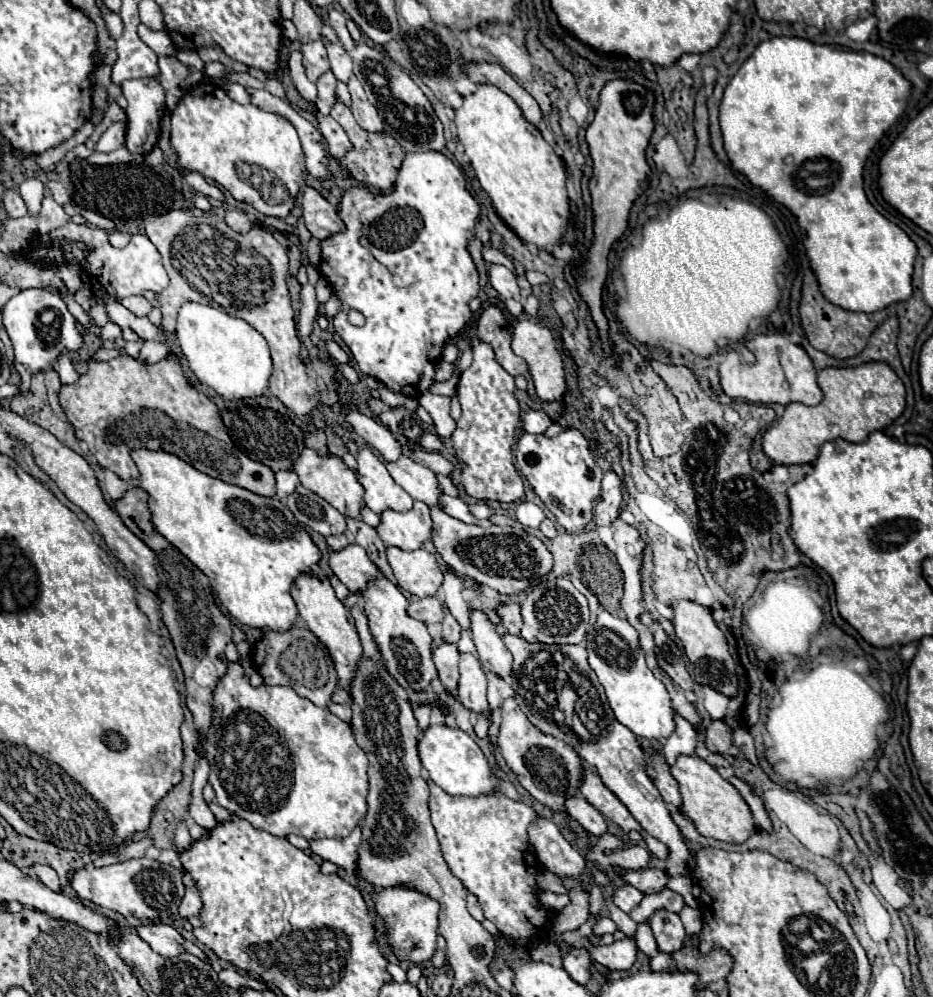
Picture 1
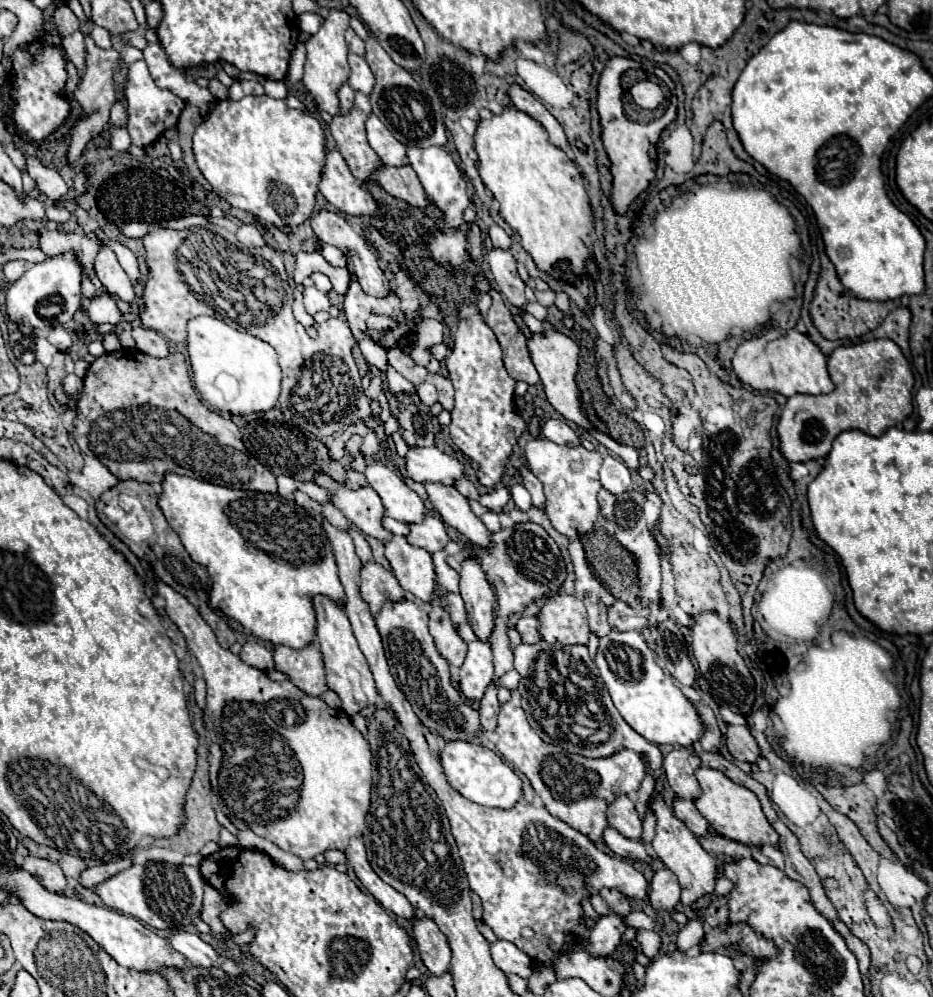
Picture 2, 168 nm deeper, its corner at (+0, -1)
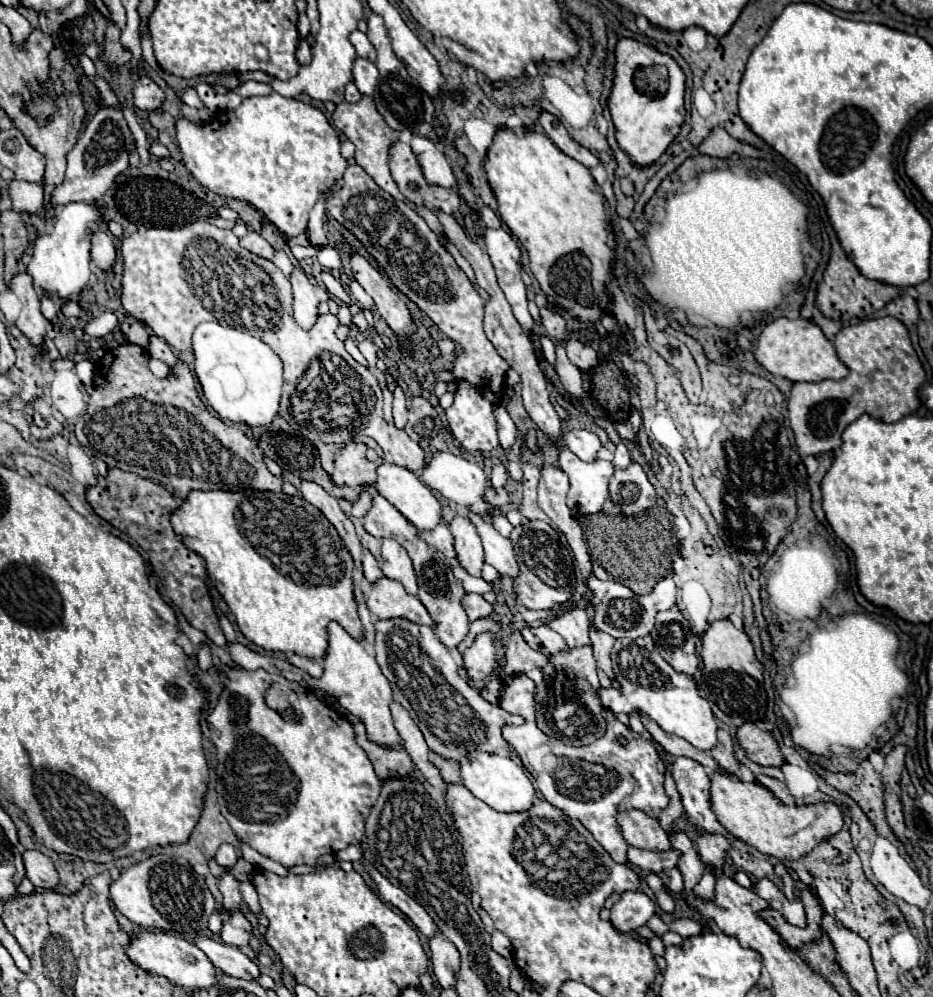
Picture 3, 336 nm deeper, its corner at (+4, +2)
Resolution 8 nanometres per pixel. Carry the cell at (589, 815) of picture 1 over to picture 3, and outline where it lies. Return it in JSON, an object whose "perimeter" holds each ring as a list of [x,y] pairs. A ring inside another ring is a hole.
{"perimeter":[[[628,849],[628,863],[636,865],[644,871],[652,871],[652,873],[662,873],[662,871],[670,871],[678,865],[680,859],[680,851],[672,849],[666,853],[656,853],[656,851],[648,851],[648,849]]]}

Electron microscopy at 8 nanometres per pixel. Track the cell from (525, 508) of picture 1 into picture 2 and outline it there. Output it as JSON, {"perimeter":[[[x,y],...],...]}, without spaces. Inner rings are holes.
{"perimeter":[[[516,484],[516,486],[512,486],[512,498],[514,498],[514,502],[516,502],[516,506],[522,510],[522,512],[528,512],[530,508],[532,508],[532,502],[530,502],[530,494],[528,494],[528,490],[522,486],[522,484]]]}

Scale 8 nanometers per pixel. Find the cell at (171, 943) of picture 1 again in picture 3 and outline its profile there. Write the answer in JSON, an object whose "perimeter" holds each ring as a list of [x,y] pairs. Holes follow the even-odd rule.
{"perimeter":[[[198,937],[194,941],[212,961],[230,977],[256,981],[260,977],[260,965],[252,961],[246,953],[242,953],[238,947],[224,945],[222,941],[214,941],[210,937]]]}

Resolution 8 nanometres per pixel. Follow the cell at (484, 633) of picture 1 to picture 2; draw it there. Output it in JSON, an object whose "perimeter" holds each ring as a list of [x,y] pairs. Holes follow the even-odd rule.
{"perimeter":[[[472,558],[462,560],[460,570],[460,594],[466,604],[466,620],[472,626],[480,642],[490,642],[494,632],[492,604],[496,600],[492,586],[488,584],[480,564]]]}

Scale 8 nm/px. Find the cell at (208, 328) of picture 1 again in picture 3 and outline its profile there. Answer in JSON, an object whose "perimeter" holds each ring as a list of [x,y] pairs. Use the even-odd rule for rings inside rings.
{"perimeter":[[[200,323],[192,337],[196,375],[212,409],[224,421],[250,427],[270,425],[282,395],[282,359],[264,341],[220,323]]]}

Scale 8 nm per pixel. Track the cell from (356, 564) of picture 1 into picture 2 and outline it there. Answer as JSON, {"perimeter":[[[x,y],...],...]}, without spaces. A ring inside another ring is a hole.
{"perimeter":[[[378,562],[362,564],[360,580],[360,598],[368,604],[372,614],[378,614],[386,600],[402,600],[406,596],[396,576]]]}

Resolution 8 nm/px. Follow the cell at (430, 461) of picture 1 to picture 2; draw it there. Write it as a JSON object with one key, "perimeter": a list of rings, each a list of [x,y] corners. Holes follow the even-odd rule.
{"perimeter":[[[458,478],[456,482],[454,482],[454,488],[462,494],[462,496],[466,496],[466,498],[474,498],[474,500],[478,500],[478,492],[476,492],[476,488],[474,488],[474,484],[468,480],[468,478]]]}

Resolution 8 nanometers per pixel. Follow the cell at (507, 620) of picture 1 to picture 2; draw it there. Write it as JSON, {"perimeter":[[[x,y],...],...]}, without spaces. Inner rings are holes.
{"perimeter":[[[522,616],[520,620],[518,620],[518,624],[516,624],[516,630],[520,632],[520,636],[522,636],[522,642],[526,642],[526,644],[536,644],[538,640],[542,640],[540,636],[538,636],[538,622],[536,622],[536,618],[534,616]]]}

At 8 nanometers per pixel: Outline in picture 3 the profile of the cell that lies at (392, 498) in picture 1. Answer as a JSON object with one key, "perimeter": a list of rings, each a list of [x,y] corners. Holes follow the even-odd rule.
{"perimeter":[[[380,465],[376,489],[418,529],[434,529],[442,521],[442,503],[406,467]]]}

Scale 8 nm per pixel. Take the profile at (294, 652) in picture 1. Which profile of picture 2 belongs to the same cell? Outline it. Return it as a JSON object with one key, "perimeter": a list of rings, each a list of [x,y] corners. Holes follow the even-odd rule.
{"perimeter":[[[308,644],[300,650],[288,646],[274,648],[276,670],[286,674],[292,684],[296,684],[308,696],[322,696],[326,686],[326,672],[322,662],[322,652],[316,644]]]}

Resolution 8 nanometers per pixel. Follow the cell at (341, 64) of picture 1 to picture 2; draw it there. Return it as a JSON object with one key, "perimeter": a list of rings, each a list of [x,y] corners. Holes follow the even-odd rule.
{"perimeter":[[[348,52],[348,64],[350,64],[350,74],[348,74],[348,86],[358,90],[358,92],[364,92],[364,94],[370,94],[372,86],[374,86],[374,74],[370,72],[366,60],[354,52]]]}

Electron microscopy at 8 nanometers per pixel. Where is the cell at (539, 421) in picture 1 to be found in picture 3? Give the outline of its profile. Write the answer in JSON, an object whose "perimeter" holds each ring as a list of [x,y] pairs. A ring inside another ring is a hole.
{"perimeter":[[[570,429],[564,433],[564,441],[566,447],[578,455],[582,461],[596,461],[598,451],[602,447],[600,439],[596,437],[596,433],[590,431],[582,431],[582,429]]]}

